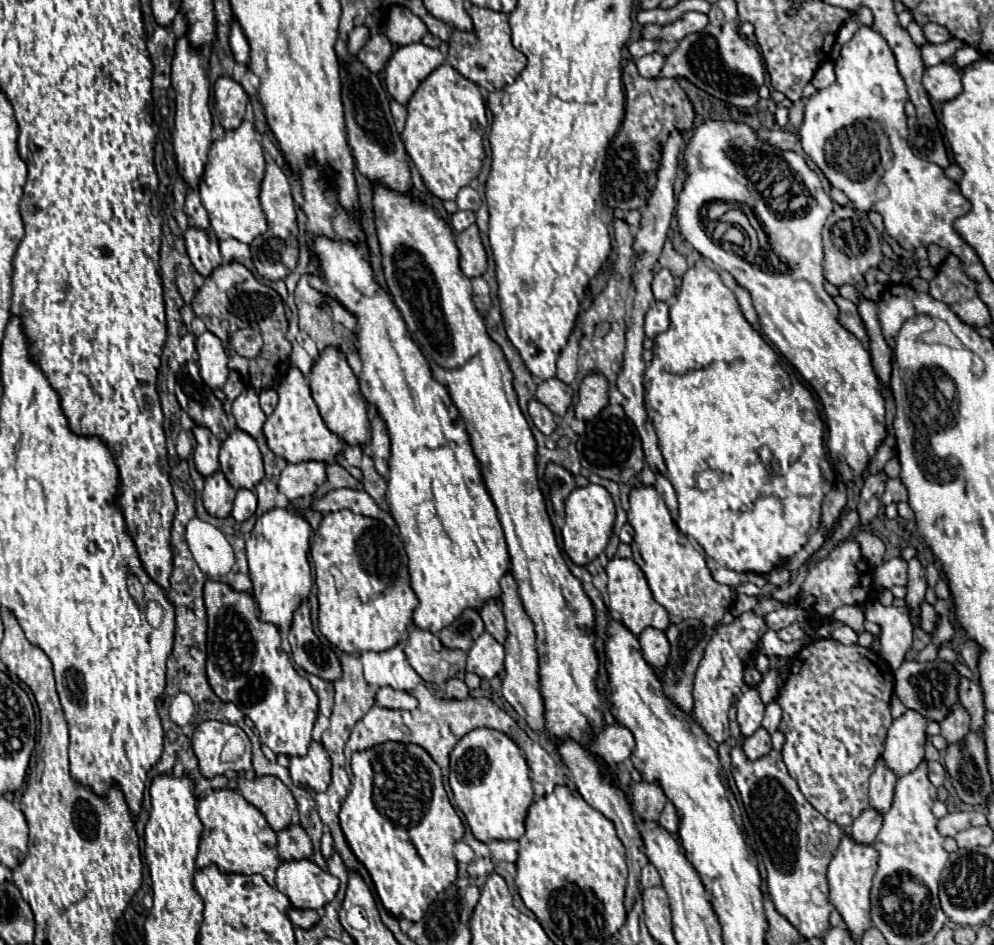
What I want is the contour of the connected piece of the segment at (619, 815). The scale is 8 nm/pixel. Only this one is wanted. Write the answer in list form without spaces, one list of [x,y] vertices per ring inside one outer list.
[[[566,740],[564,744],[558,746],[558,752],[560,752],[560,756],[564,758],[564,762],[566,762],[566,766],[568,766],[568,774],[570,774],[570,778],[574,780],[574,784],[576,784],[578,792],[582,794],[582,798],[584,798],[592,808],[600,810],[606,818],[610,818],[610,820],[614,822],[616,832],[618,832],[618,838],[622,840],[622,844],[624,844],[624,848],[626,848],[626,862],[628,862],[628,872],[630,872],[630,874],[628,874],[628,886],[626,886],[626,908],[628,908],[628,912],[630,912],[634,900],[636,900],[636,898],[640,896],[640,892],[642,892],[642,888],[640,888],[640,870],[642,870],[642,866],[648,864],[648,858],[646,858],[646,854],[644,854],[642,836],[640,836],[640,832],[638,832],[638,828],[636,828],[636,824],[634,824],[634,814],[632,814],[632,810],[630,810],[626,792],[620,790],[616,784],[610,784],[610,782],[606,780],[606,776],[602,774],[602,768],[598,766],[598,762],[596,762],[586,750],[582,750],[582,746],[580,746],[578,742]]]

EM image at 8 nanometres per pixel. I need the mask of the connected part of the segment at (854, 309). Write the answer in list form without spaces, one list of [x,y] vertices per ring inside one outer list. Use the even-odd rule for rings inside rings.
[[[842,296],[834,298],[834,302],[840,308],[840,322],[842,322],[842,326],[846,326],[864,346],[868,346],[870,338],[868,338],[868,332],[866,332],[864,322],[862,322],[862,318],[858,314],[858,306],[854,302],[850,302],[850,300],[844,300]]]

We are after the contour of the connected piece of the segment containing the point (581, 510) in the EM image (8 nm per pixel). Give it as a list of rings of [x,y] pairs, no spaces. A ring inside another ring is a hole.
[[[588,484],[588,486],[576,488],[566,498],[566,524],[562,528],[564,552],[570,556],[570,560],[578,566],[586,566],[594,558],[598,558],[598,554],[606,550],[614,520],[616,520],[616,508],[610,492],[604,486]]]

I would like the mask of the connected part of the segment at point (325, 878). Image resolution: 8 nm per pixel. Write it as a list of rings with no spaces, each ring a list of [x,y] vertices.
[[[306,858],[304,860],[288,860],[288,862],[282,862],[276,870],[276,886],[282,894],[286,894],[290,898],[294,908],[320,910],[338,892],[338,878],[334,878],[330,872],[324,872],[322,868],[318,868],[312,860],[306,860]]]

